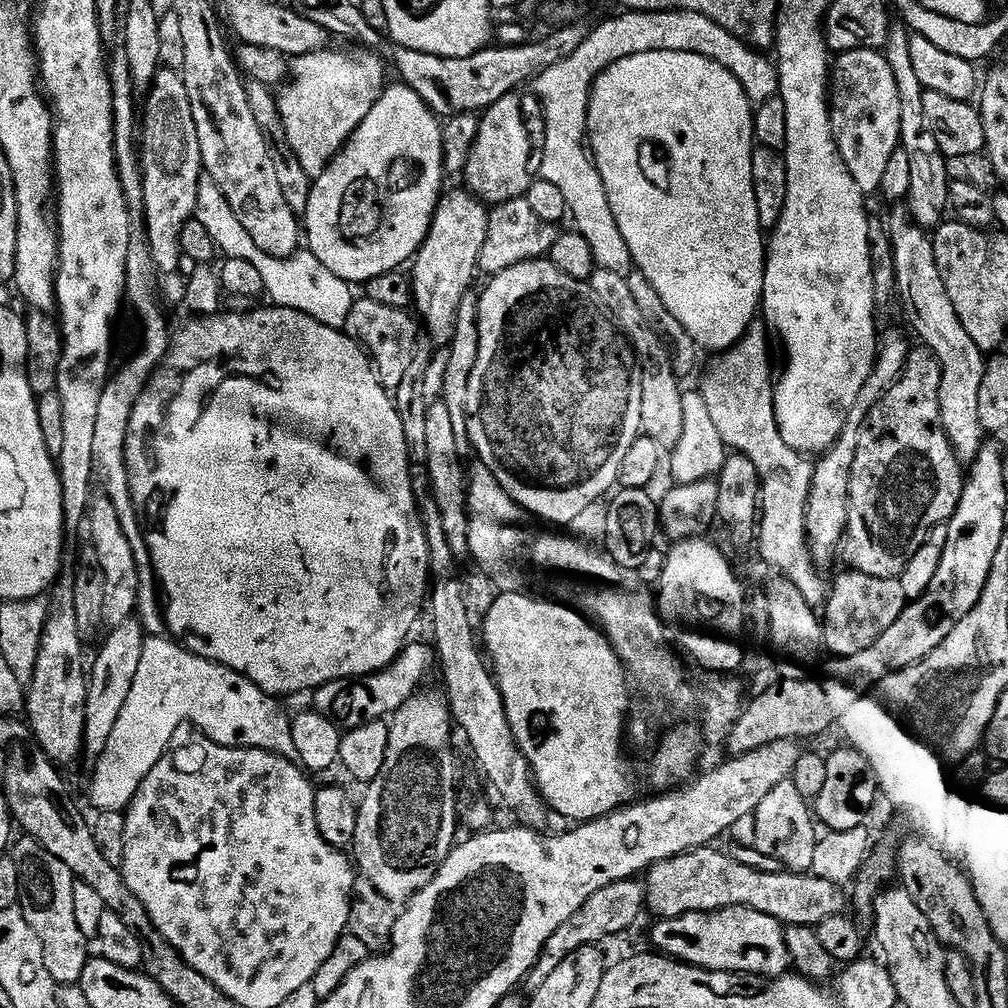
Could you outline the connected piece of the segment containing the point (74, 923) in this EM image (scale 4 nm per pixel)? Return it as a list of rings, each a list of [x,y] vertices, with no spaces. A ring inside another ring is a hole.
[[[24,834],[19,838],[21,840],[17,839],[10,848],[10,857],[18,872],[18,886],[20,887],[18,906],[26,918],[26,922],[30,922],[30,930],[34,930],[34,934],[38,934],[38,942],[42,946],[42,962],[46,962],[46,970],[50,974],[50,978],[54,978],[54,982],[59,984],[79,985],[82,970],[90,959],[90,952],[88,952],[90,940],[89,937],[82,934],[82,930],[78,926],[78,918],[74,918],[74,877],[72,871],[66,866],[66,862],[58,862],[58,858],[54,858],[54,854],[50,854],[50,850],[42,847],[33,836]]]

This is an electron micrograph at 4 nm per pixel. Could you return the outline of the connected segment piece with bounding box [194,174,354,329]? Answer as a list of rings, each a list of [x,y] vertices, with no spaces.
[[[207,174],[200,177],[194,219],[202,222],[202,226],[206,226],[206,234],[210,238],[214,238],[217,249],[227,259],[242,258],[242,262],[250,262],[250,266],[257,268],[264,283],[267,299],[272,299],[269,301],[273,305],[298,310],[318,322],[322,322],[322,326],[343,329],[347,325],[354,303],[353,285],[338,278],[338,274],[330,274],[330,270],[326,270],[326,266],[322,266],[322,262],[318,262],[318,258],[313,252],[297,250],[293,256],[288,256],[283,260],[258,250],[258,246],[254,246],[254,238],[250,238],[250,234],[246,234],[246,226],[242,226],[242,222],[238,222],[230,202],[226,202],[226,198],[220,193],[218,186]]]

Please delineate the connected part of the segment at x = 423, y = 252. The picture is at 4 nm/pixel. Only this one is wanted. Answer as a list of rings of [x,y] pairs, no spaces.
[[[467,190],[445,191],[436,205],[428,237],[420,245],[410,271],[414,308],[420,311],[422,324],[424,319],[425,326],[432,332],[447,333],[451,329],[456,305],[473,287],[472,275],[477,275],[480,247],[486,240],[488,213],[489,209]]]

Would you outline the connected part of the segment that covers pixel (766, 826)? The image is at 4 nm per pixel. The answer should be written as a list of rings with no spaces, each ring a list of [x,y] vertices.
[[[785,782],[774,786],[774,790],[770,790],[770,794],[766,794],[766,798],[762,798],[762,802],[757,806],[754,815],[751,817],[752,824],[752,844],[756,847],[756,852],[760,856],[765,856],[768,860],[773,860],[773,865],[779,866],[781,869],[804,874],[812,867],[812,850],[814,847],[814,836],[808,833],[808,816],[810,820],[810,812],[806,809],[806,802],[794,790],[791,782]]]

